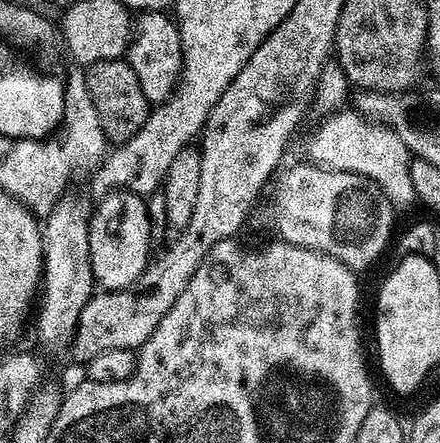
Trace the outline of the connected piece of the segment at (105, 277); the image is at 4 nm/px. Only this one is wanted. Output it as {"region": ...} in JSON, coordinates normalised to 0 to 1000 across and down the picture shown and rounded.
{"region":[[[259,427],[220,454],[227,456],[218,474],[207,474],[200,492],[205,594],[216,641],[236,657],[302,650],[350,571],[336,456],[320,438],[298,436],[291,427]]]}

